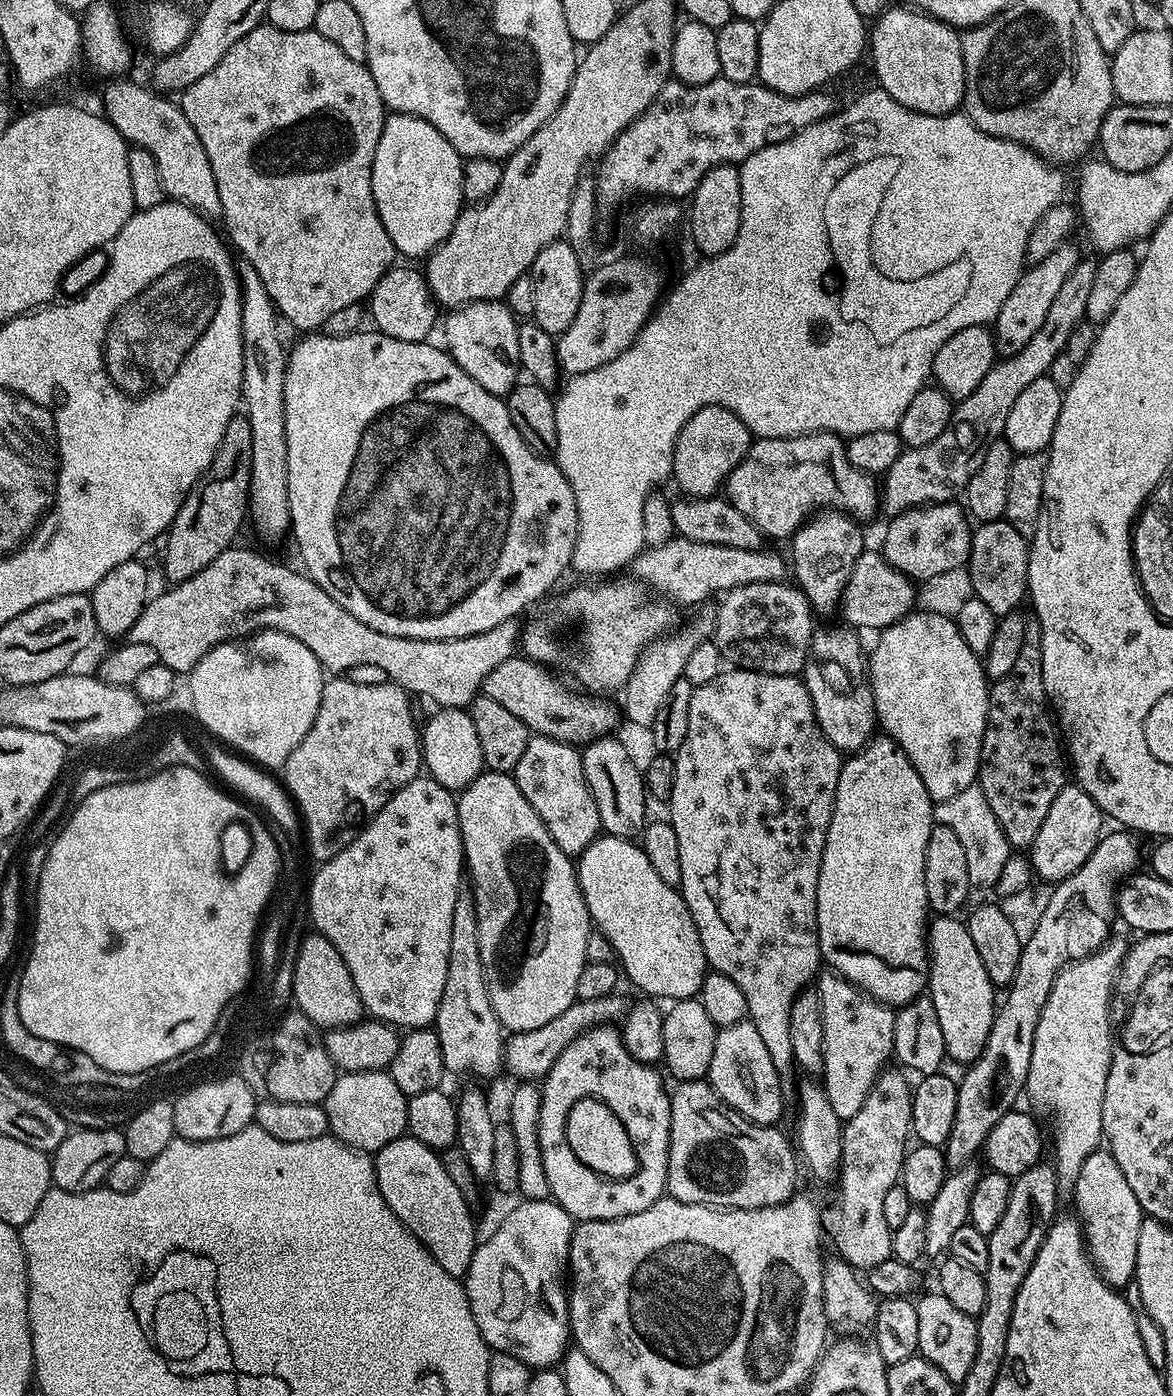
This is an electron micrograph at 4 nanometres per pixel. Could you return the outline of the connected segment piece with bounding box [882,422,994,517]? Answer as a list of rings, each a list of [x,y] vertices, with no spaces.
[[[957,423],[940,437],[939,441],[925,449],[904,450],[890,466],[882,480],[882,508],[894,517],[908,509],[933,504],[946,504],[957,499],[956,495],[967,489],[970,478],[994,437],[989,432],[975,430],[971,423]]]

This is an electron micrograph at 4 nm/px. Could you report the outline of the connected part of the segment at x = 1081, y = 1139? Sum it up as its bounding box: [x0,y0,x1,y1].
[1025,940,1126,1201]

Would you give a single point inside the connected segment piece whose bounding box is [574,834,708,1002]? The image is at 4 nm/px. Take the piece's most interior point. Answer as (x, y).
(644, 921)

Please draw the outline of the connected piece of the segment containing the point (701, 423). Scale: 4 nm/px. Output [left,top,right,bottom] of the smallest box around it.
[672,406,754,498]

